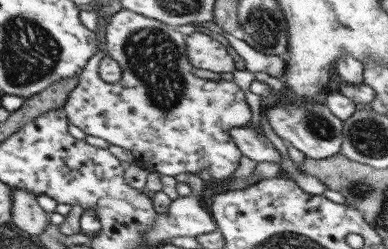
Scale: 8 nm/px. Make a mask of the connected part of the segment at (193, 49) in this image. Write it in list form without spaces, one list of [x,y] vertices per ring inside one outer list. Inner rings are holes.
[[[193,33],[186,38],[190,64],[209,72],[233,72],[233,60],[225,46],[207,34]]]

